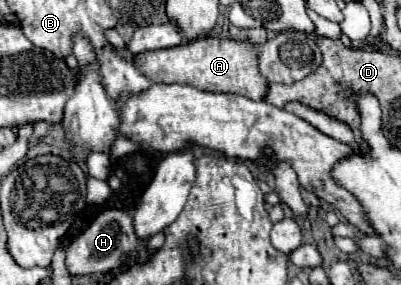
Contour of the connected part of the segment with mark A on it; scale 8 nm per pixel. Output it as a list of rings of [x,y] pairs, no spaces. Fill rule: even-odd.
[[[197,37],[179,47],[149,51],[135,57],[137,69],[153,83],[185,83],[201,91],[213,93],[237,93],[249,99],[265,99],[269,83],[259,75],[257,47],[249,41],[221,39],[221,37]]]

